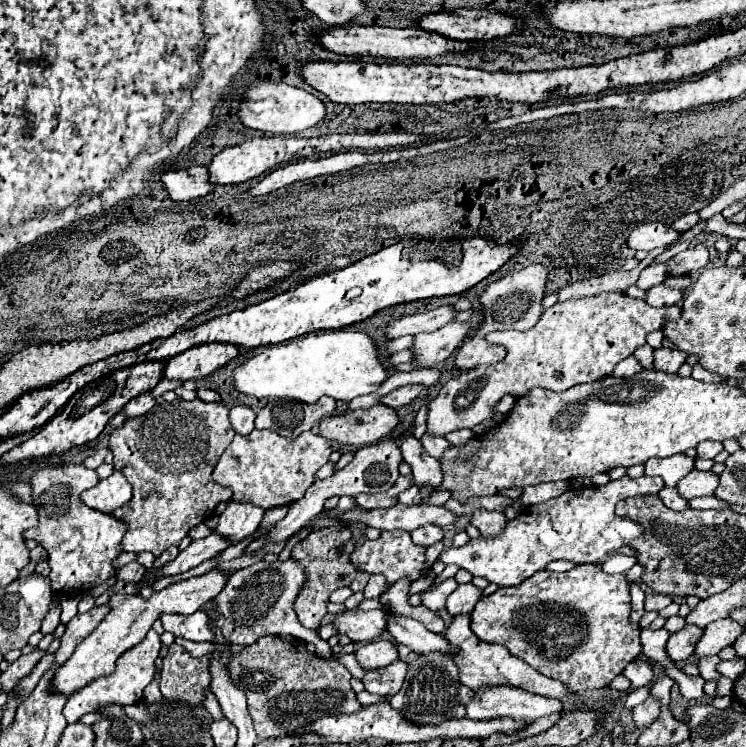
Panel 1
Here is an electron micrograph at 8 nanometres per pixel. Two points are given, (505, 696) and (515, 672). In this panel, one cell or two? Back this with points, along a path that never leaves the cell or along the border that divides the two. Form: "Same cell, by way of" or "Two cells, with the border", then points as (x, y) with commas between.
Two cells, with the border (476, 690), (488, 686), (506, 685), (562, 702)

